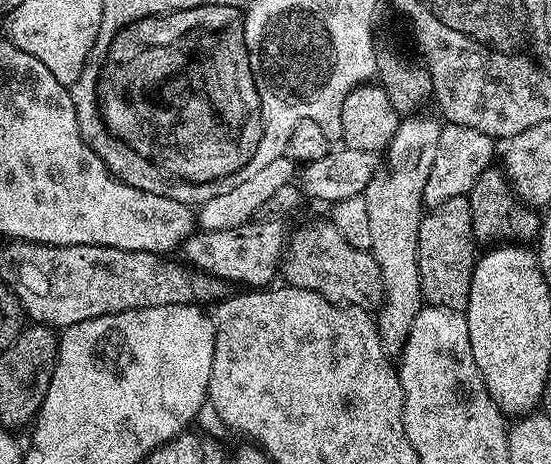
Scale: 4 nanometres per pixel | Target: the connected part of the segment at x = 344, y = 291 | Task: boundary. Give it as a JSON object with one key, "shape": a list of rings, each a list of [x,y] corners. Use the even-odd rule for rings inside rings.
{"shape":[[[311,223],[308,229],[299,229],[286,242],[281,253],[281,277],[288,286],[297,289],[308,289],[314,293],[320,293],[323,298],[332,303],[344,303],[348,301],[351,305],[359,305],[366,297],[376,296],[380,288],[379,270],[376,268],[374,258],[370,252],[362,249],[355,249],[335,230],[331,225],[327,230],[323,230],[318,223]]]}

